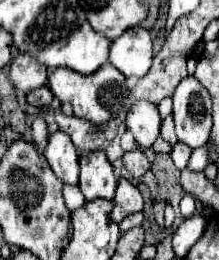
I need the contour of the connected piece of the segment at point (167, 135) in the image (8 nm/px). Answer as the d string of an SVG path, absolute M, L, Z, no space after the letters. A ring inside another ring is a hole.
M166 117L166 119L162 121L162 133L160 133L160 135L162 135L164 141L168 141L172 147L178 143L176 133L174 133L174 121L172 121L172 117Z

